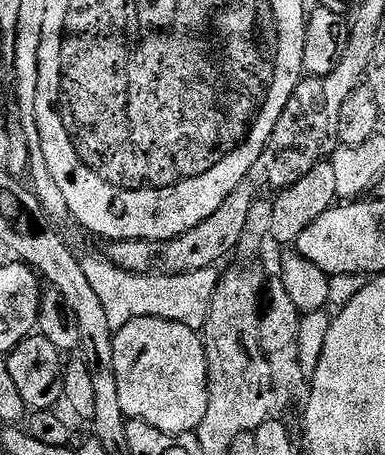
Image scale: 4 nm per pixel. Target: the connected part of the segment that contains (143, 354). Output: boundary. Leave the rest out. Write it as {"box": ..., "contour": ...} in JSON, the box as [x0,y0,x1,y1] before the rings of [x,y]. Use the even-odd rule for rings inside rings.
{"box":[113,317,207,435],"contour":[[[141,317],[114,332],[113,369],[117,373],[117,393],[128,420],[140,419],[170,435],[186,435],[201,425],[207,408],[207,358],[200,332],[177,321]]]}

